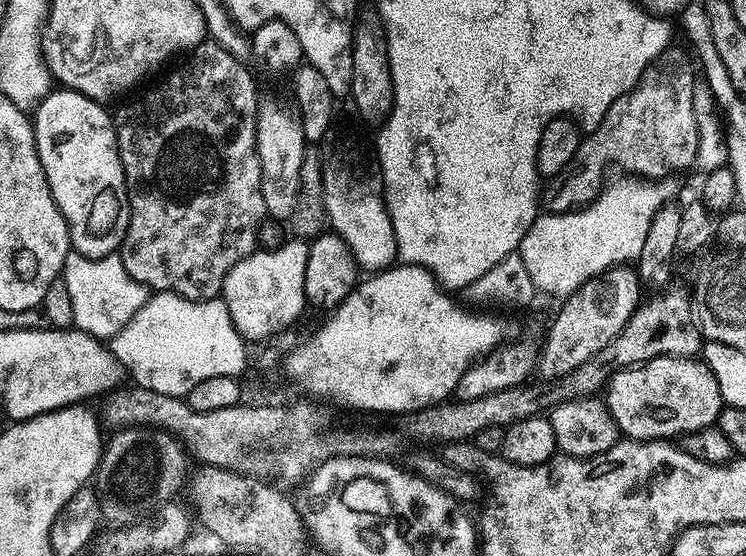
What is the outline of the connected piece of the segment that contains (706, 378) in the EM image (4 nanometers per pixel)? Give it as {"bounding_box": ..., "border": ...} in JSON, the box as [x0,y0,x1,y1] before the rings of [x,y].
{"bounding_box":[606,356,725,440],"border":[[[659,356],[632,368],[621,368],[606,385],[606,403],[614,414],[621,433],[630,440],[663,440],[679,438],[686,432],[711,428],[720,419],[720,409],[725,407],[718,390],[718,378],[714,378],[703,359],[691,356]]]}

